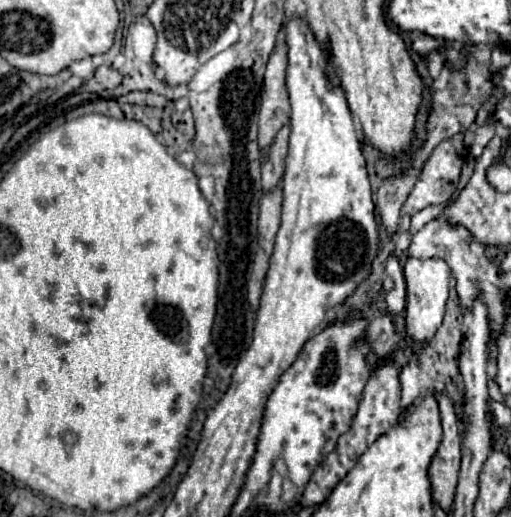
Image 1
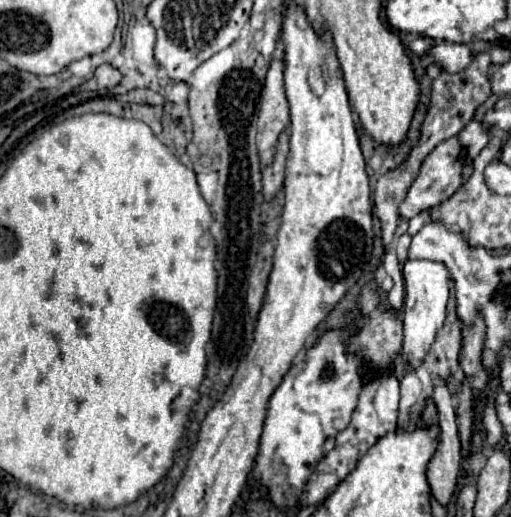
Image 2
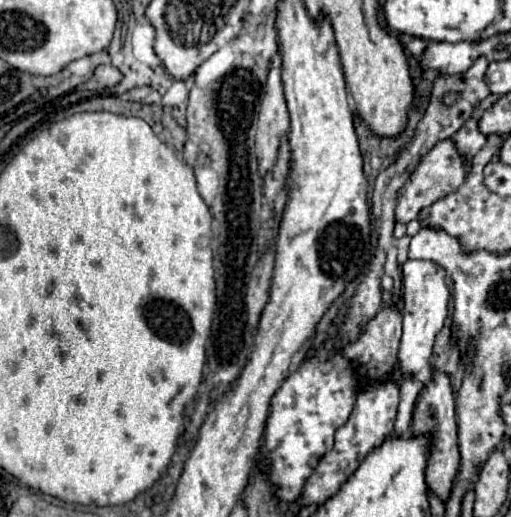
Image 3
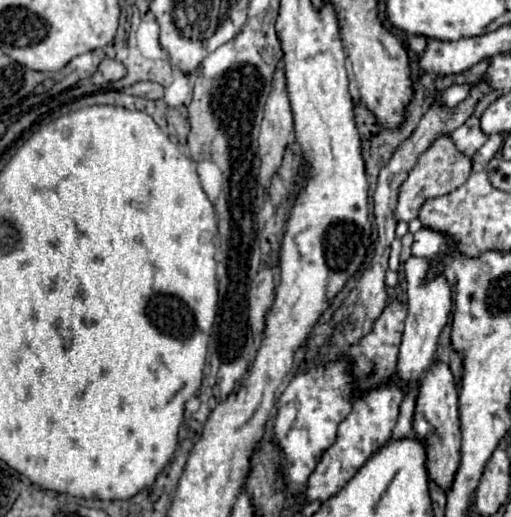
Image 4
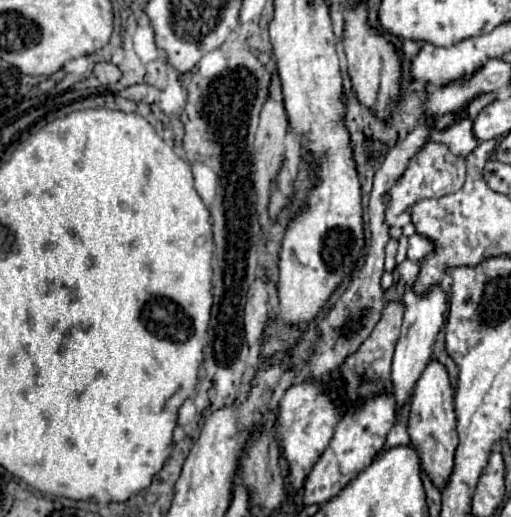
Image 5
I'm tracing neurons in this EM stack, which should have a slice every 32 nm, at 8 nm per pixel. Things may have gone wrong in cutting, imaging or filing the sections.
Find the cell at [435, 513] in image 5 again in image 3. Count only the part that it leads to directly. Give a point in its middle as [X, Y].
[438, 506]

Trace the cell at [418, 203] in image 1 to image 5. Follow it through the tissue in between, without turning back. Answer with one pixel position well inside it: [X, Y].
[435, 172]

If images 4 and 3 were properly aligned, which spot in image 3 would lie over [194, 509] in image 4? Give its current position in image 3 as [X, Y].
[191, 513]

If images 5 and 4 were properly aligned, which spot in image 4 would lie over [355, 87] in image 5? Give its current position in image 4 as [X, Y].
[359, 84]

